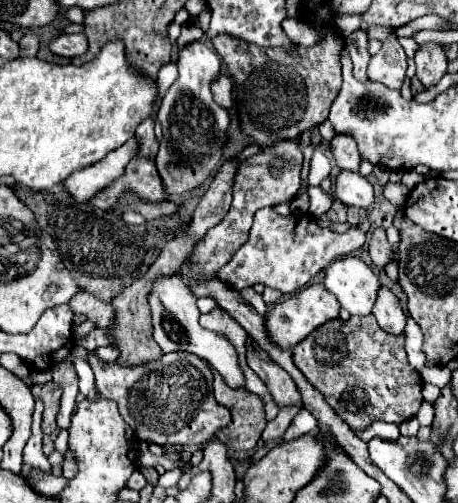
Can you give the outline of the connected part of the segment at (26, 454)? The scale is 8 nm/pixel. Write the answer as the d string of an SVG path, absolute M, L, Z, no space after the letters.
M37 399L35 403L35 413L33 413L33 435L27 441L25 449L23 449L23 475L29 475L33 469L43 471L43 473L51 473L51 463L47 461L47 457L41 451L41 413L43 413L43 403Z

